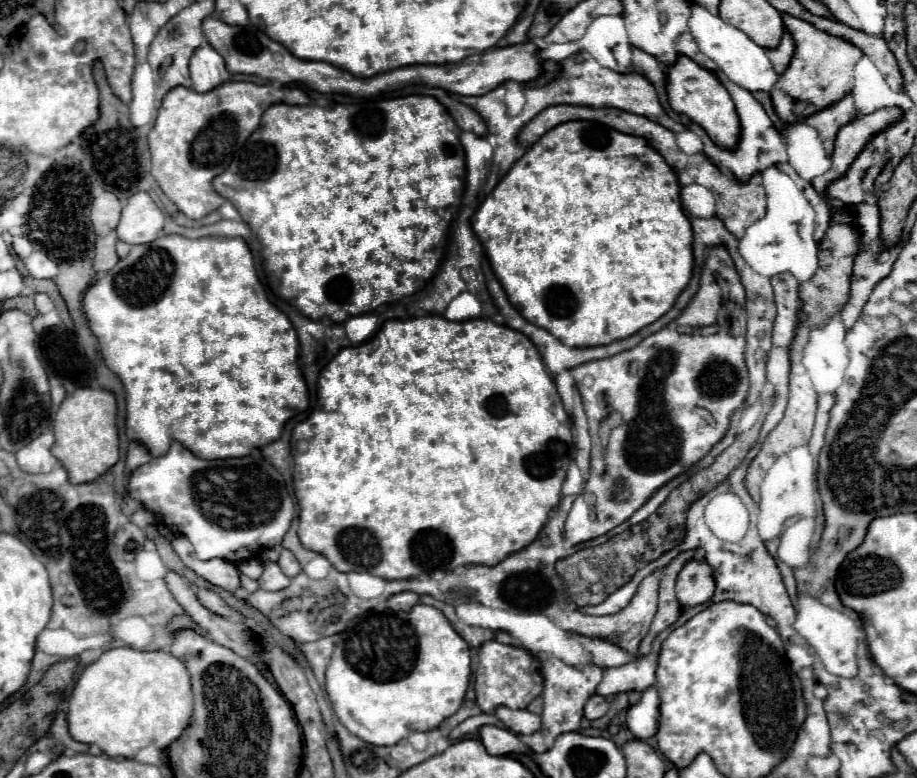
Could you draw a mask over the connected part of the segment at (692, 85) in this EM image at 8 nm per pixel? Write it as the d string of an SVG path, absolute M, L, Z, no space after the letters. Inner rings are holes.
M680 57L678 65L672 65L668 73L668 99L676 113L688 115L694 123L698 123L708 133L708 137L716 145L726 145L728 151L734 151L740 139L738 113L734 109L734 101L730 99L726 87L714 77L714 73L702 69L688 57Z

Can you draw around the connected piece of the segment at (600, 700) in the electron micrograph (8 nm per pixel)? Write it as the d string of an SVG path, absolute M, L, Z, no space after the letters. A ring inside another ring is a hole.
M592 695L592 697L588 699L586 707L584 707L584 717L590 719L590 721L592 721L592 719L600 719L602 715L606 715L608 707L610 707L610 703L606 701L606 697L602 697L602 695Z

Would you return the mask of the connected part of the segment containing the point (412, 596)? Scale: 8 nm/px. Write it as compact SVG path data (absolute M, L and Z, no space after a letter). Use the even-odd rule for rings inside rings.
M396 593L386 601L386 607L392 611L406 611L406 609L412 609L416 603L418 603L416 593Z

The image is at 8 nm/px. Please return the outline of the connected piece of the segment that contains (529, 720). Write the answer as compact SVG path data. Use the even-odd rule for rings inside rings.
M498 707L494 715L514 733L518 735L530 735L540 729L540 717L530 713L528 709L508 709L508 707Z

